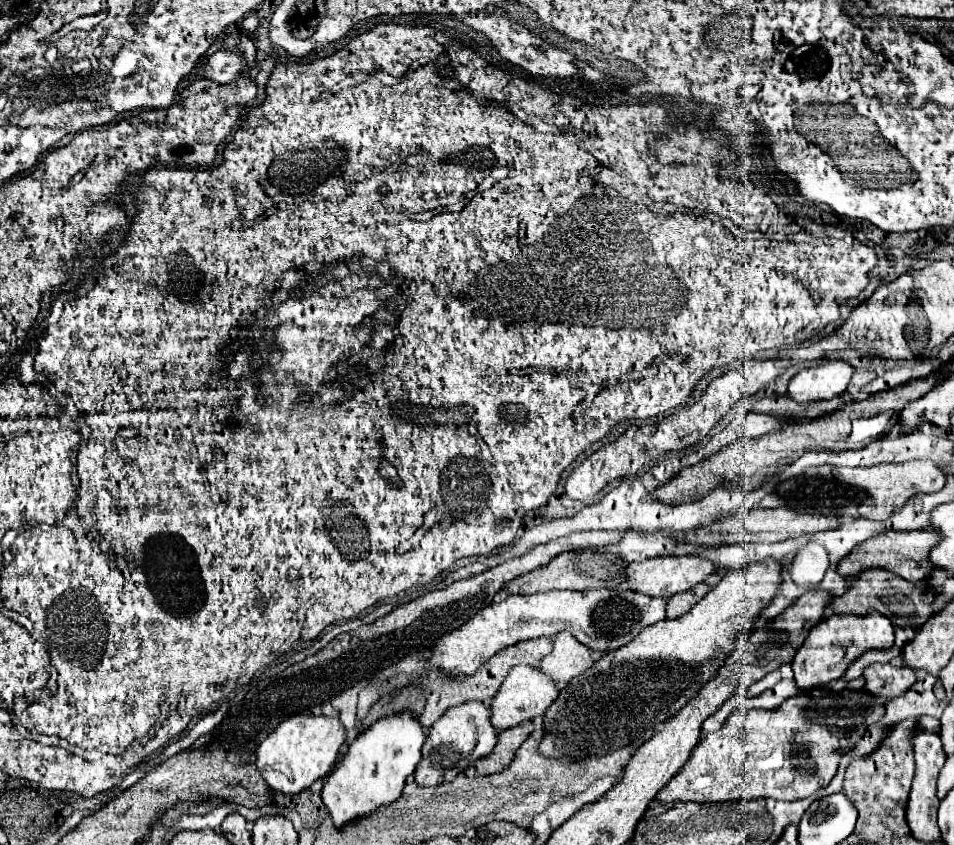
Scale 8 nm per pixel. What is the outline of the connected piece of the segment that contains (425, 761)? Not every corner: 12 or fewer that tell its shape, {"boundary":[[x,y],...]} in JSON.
{"boundary":[[481,702],[449,708],[429,730],[419,786],[455,780],[497,744]]}

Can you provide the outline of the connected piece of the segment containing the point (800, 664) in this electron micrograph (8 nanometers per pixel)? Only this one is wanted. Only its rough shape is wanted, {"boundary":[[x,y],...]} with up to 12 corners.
{"boundary":[[877,612],[819,620],[793,658],[799,688],[843,676],[867,648],[891,648]]}

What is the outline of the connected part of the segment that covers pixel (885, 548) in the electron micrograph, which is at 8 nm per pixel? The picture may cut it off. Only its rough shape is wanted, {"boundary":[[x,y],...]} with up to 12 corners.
{"boundary":[[883,530],[841,558],[837,572],[885,568],[923,580],[931,530]]}

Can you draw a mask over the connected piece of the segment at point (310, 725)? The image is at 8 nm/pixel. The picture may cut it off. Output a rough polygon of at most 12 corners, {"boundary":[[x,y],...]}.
{"boundary":[[293,716],[255,750],[277,792],[325,778],[345,742],[331,716]]}

